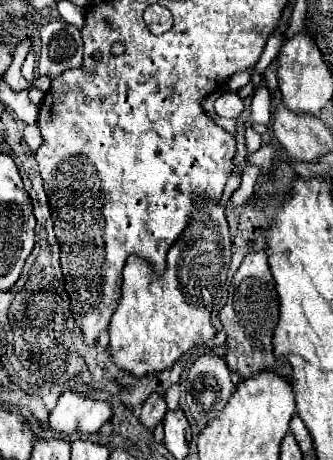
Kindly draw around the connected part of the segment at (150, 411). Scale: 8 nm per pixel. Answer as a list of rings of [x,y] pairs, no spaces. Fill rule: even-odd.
[[[152,394],[144,404],[142,404],[142,414],[140,414],[140,422],[146,430],[154,430],[158,426],[158,422],[162,422],[166,414],[166,402],[160,394]]]

